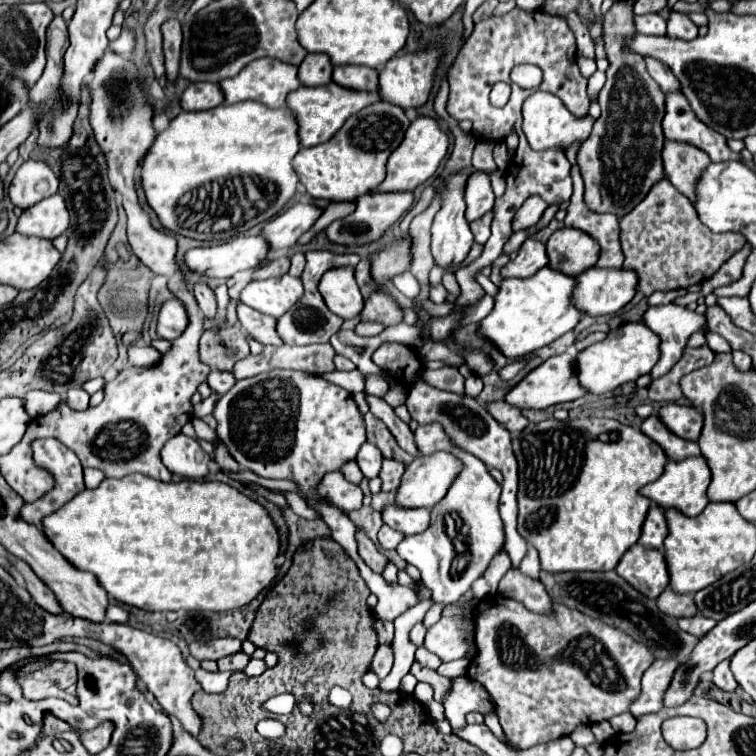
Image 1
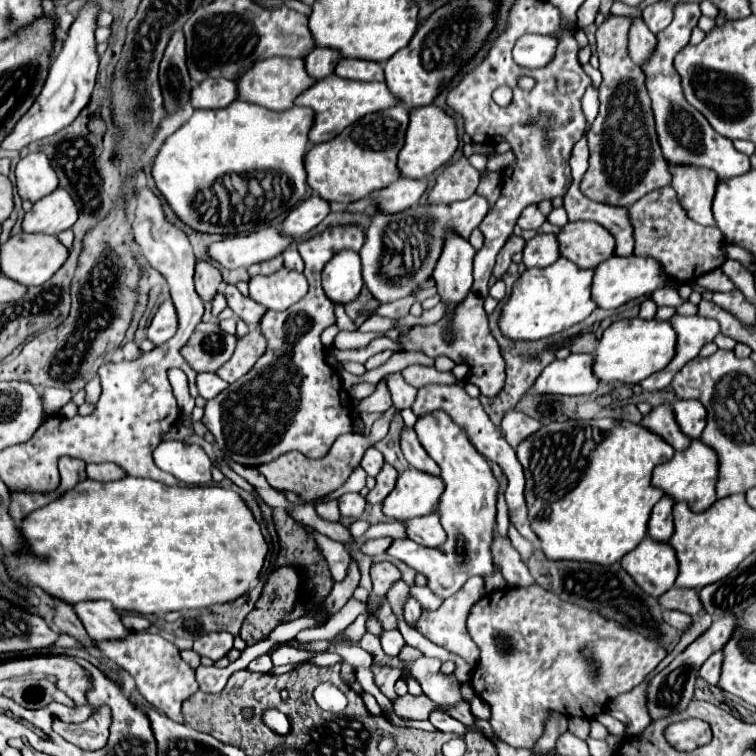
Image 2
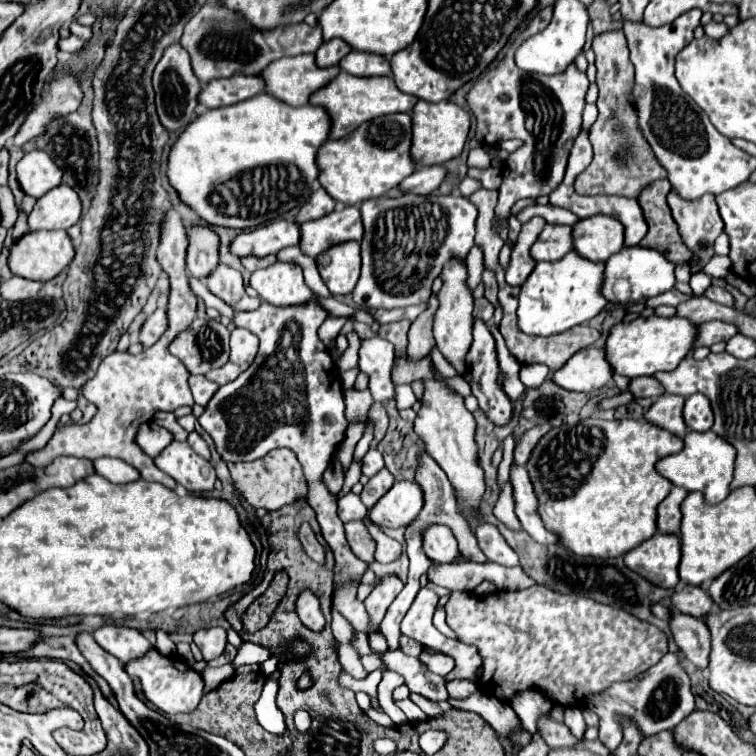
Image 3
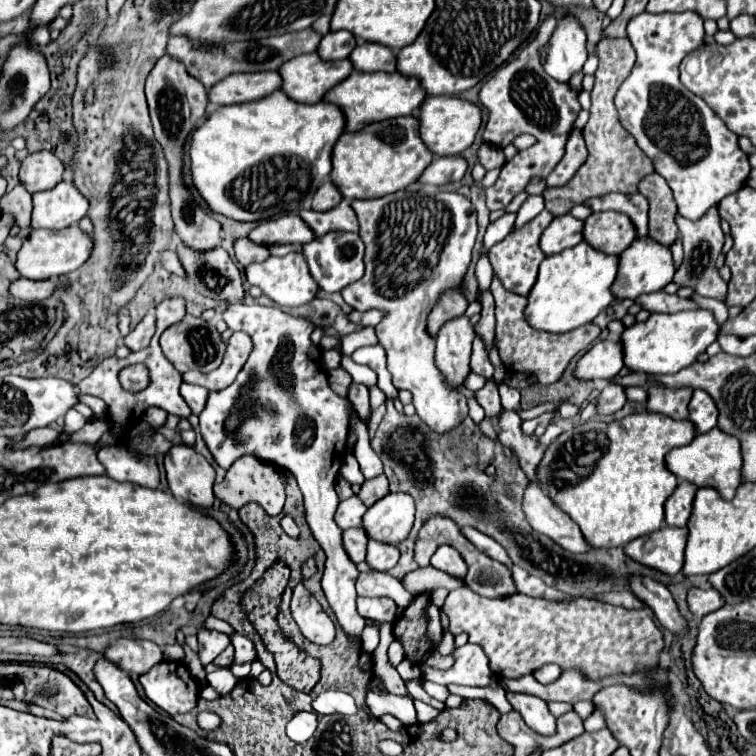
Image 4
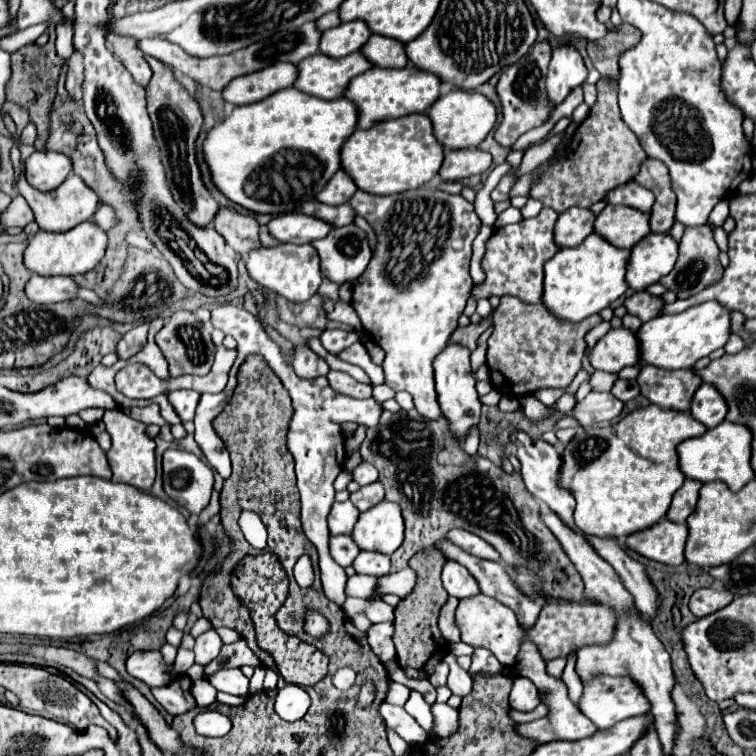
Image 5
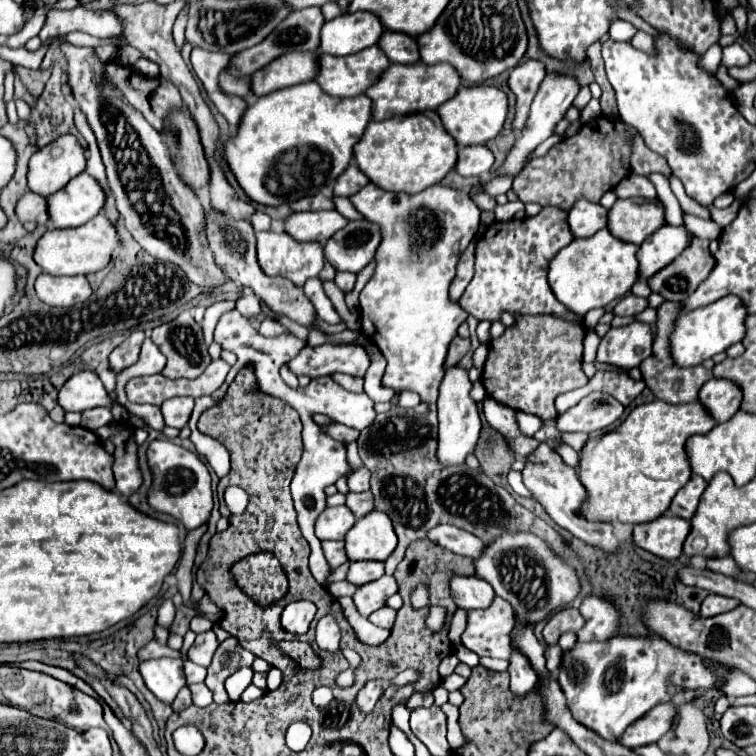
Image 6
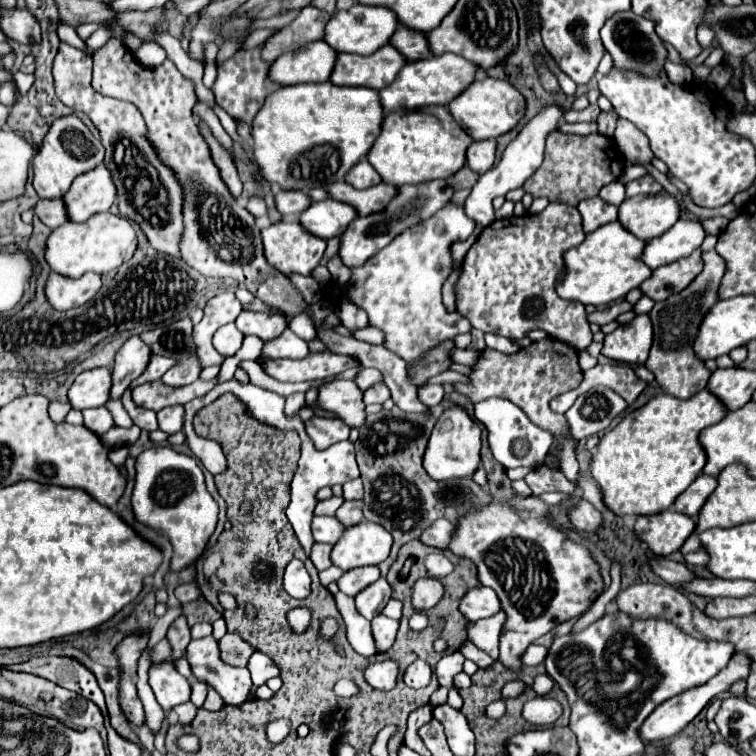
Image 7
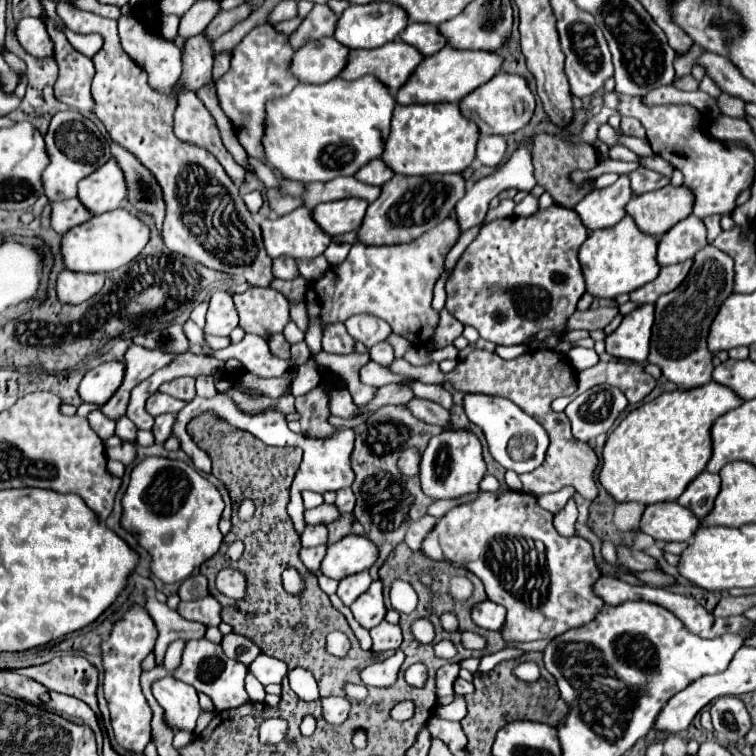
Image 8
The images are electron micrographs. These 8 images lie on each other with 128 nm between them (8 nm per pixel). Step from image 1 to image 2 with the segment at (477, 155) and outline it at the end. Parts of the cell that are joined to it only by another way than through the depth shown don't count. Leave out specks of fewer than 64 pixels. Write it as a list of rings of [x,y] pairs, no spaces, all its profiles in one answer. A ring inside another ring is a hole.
[[[492,172],[480,180],[480,186],[476,190],[476,194],[484,196],[490,202],[490,208],[492,208],[492,204],[496,204],[498,196],[500,196],[500,178],[502,178],[500,172]]]

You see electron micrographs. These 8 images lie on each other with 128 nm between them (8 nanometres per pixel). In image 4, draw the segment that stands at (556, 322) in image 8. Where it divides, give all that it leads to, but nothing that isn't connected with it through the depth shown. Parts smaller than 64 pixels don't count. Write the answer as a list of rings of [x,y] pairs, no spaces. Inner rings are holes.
[[[542,210],[534,220],[530,220],[528,224],[524,224],[518,230],[512,230],[502,242],[498,242],[498,244],[494,244],[490,248],[488,256],[490,256],[490,264],[492,264],[494,276],[504,284],[506,290],[510,290],[514,294],[528,296],[528,292],[532,290],[532,284],[536,284],[538,266],[546,258],[544,252],[540,252],[540,236],[548,228],[548,224],[552,222],[552,218],[554,218],[552,214],[548,214],[546,210]]]

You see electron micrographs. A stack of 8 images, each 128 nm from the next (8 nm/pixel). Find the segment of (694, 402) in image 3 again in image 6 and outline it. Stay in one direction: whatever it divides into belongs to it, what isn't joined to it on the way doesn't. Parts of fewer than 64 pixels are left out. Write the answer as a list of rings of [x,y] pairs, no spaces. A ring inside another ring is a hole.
[[[712,378],[702,386],[700,402],[716,422],[726,422],[740,410],[742,390],[732,380]]]

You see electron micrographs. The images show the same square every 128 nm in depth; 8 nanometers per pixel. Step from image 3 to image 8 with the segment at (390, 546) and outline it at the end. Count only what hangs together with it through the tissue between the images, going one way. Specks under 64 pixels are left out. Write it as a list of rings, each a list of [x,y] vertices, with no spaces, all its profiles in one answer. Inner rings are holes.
[[[364,570],[364,572],[358,572],[356,576],[348,576],[346,580],[342,580],[338,584],[338,590],[336,594],[340,596],[340,600],[346,604],[346,606],[352,606],[352,602],[370,586],[372,578],[370,574]]]

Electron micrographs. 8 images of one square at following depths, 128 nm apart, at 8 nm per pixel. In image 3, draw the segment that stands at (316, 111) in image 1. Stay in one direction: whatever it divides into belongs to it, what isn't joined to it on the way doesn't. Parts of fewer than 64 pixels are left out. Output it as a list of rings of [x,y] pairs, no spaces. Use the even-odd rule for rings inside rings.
[[[340,72],[332,82],[310,96],[310,102],[316,106],[324,106],[332,118],[332,132],[330,138],[344,138],[362,122],[368,122],[376,116],[396,114],[396,112],[412,112],[414,104],[418,102],[416,96],[404,94],[396,88],[392,76],[370,76],[370,78],[356,78],[352,74]]]

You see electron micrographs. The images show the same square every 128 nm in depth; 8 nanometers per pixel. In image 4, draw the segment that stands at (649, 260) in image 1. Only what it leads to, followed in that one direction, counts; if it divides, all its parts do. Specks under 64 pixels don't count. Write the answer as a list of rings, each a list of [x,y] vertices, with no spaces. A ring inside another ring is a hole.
[[[652,172],[644,176],[638,190],[650,200],[650,232],[648,234],[660,244],[672,246],[672,242],[678,236],[678,228],[674,222],[676,202],[666,180],[660,174]]]

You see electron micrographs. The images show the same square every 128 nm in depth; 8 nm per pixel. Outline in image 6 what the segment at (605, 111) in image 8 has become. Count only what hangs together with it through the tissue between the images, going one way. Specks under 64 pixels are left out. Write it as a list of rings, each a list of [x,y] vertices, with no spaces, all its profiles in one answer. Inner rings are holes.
[[[553,134],[552,136],[550,136],[548,139],[545,140],[545,142],[543,142],[542,144],[540,144],[536,150],[534,150],[534,152],[532,152],[532,154],[530,155],[530,160],[528,160],[528,162],[530,162],[531,160],[533,160],[534,158],[543,156],[544,154],[546,154],[546,152],[548,152],[548,150],[554,146],[554,144],[557,144],[558,142],[560,142],[563,138],[563,135],[556,135]]]

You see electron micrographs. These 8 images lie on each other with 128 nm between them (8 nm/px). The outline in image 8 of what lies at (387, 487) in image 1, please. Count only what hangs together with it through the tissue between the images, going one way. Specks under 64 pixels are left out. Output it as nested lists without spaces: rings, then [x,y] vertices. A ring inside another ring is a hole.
[[[342,514],[340,520],[336,520],[336,522],[332,522],[332,524],[326,526],[328,528],[328,542],[326,542],[326,546],[330,546],[330,544],[338,542],[340,538],[348,536],[348,532],[350,532],[350,520],[352,520],[352,514]]]

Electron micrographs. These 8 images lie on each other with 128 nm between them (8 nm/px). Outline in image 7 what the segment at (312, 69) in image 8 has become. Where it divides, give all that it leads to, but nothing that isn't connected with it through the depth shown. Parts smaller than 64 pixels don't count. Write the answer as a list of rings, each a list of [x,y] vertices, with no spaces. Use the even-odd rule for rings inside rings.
[[[324,40],[308,44],[296,52],[288,52],[270,68],[270,78],[282,86],[302,82],[326,82],[336,62],[336,50]]]

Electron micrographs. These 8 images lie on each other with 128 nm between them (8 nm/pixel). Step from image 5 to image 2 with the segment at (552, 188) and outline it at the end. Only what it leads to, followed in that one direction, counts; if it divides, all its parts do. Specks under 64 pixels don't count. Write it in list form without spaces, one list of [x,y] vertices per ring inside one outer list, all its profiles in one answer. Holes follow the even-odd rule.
[[[610,16],[610,20],[604,20],[596,30],[600,72],[604,80],[598,94],[600,112],[588,132],[590,166],[580,182],[580,190],[586,198],[614,206],[632,206],[644,194],[670,184],[670,170],[656,138],[644,74],[632,64],[626,50],[628,20],[630,18],[626,16]]]

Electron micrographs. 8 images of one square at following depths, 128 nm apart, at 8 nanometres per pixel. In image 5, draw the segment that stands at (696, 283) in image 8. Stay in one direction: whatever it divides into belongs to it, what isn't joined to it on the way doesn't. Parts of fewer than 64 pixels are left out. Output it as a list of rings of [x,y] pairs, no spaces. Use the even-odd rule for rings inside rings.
[[[640,364],[638,384],[642,394],[656,406],[672,410],[688,410],[694,392],[700,388],[702,378],[694,370],[668,372],[652,364]]]

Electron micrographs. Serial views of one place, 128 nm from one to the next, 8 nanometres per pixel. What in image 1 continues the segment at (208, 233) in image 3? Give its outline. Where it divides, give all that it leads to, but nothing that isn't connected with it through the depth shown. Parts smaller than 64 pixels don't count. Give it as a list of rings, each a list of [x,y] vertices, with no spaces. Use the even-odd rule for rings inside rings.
[[[200,280],[198,284],[194,284],[194,296],[198,300],[202,314],[208,318],[214,318],[216,316],[216,296],[214,296],[214,290],[206,284],[206,280]]]

